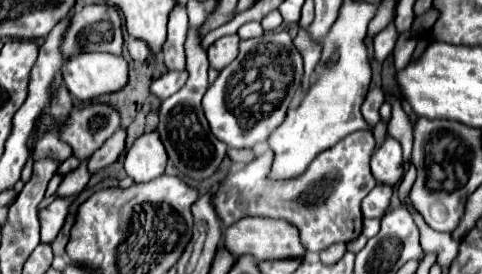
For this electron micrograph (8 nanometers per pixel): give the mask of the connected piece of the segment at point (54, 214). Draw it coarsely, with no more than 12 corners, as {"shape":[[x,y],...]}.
{"shape":[[72,198],[40,210],[42,244],[52,244],[64,226]]}

